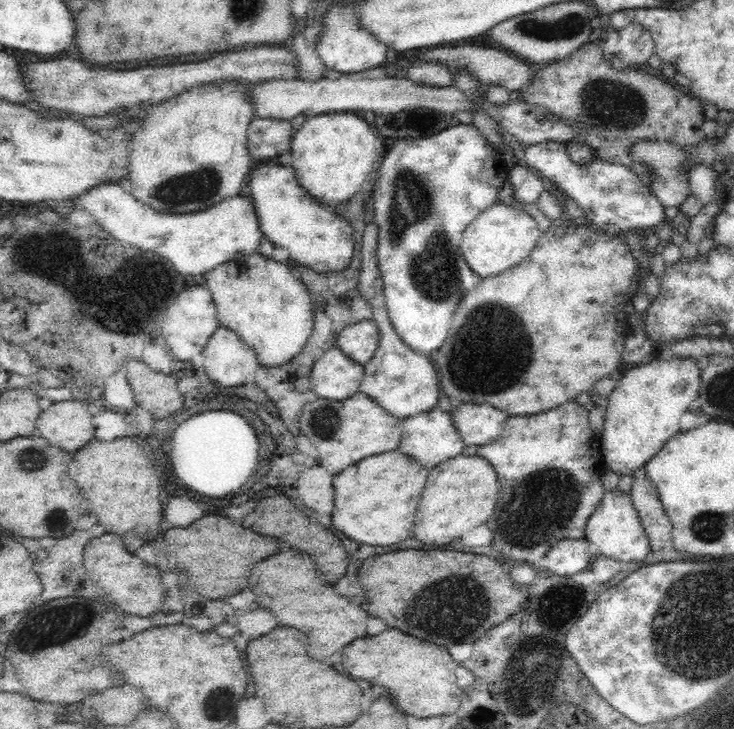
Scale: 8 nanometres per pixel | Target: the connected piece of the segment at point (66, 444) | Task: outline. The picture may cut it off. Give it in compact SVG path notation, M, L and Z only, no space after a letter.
M78 400L51 404L36 419L35 435L45 438L64 452L76 452L96 434L93 415L88 412L88 406Z

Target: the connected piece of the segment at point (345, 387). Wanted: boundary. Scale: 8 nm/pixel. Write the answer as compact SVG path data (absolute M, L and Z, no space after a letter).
M336 344L314 361L309 380L311 392L330 400L350 398L359 391L363 374L363 364L354 362Z

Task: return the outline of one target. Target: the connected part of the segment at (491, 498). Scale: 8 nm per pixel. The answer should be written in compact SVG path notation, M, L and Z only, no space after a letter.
M476 454L450 458L428 472L426 488L418 504L418 514L414 522L414 534L420 542L426 544L448 544L454 538L460 538L468 530L484 524L496 508L498 500L498 480L491 464Z

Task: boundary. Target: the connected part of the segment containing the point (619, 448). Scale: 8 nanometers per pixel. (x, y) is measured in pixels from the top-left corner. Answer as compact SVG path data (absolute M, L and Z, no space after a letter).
M660 357L644 361L642 364L625 367L618 373L618 382L608 397L605 406L603 432L600 434L600 453L607 470L624 476L633 475L644 467L664 447L676 433L680 432L678 425L680 417L688 410L690 403L698 398L700 388L700 373L694 357Z

